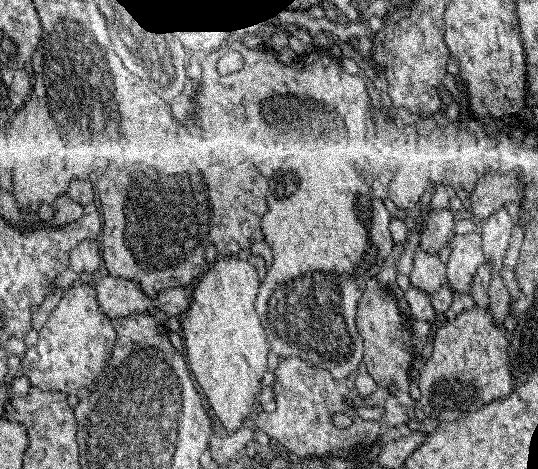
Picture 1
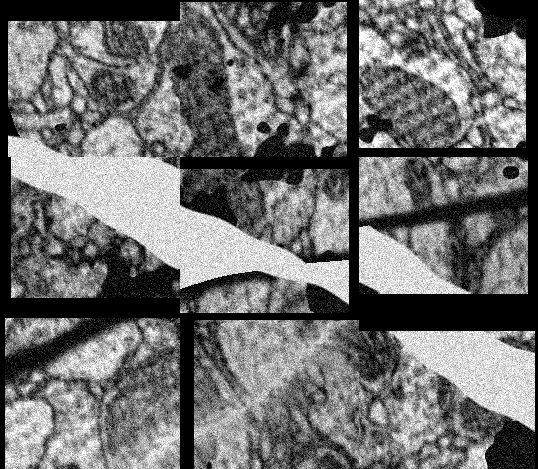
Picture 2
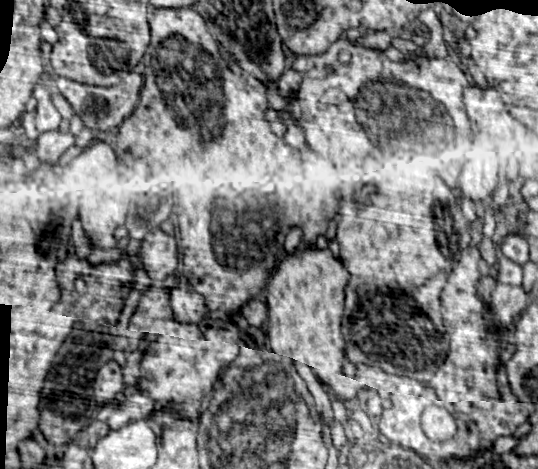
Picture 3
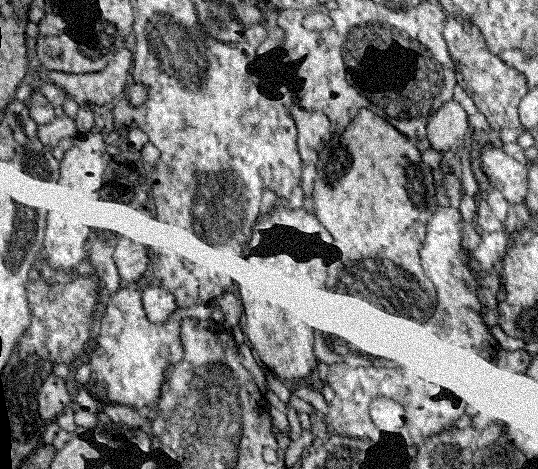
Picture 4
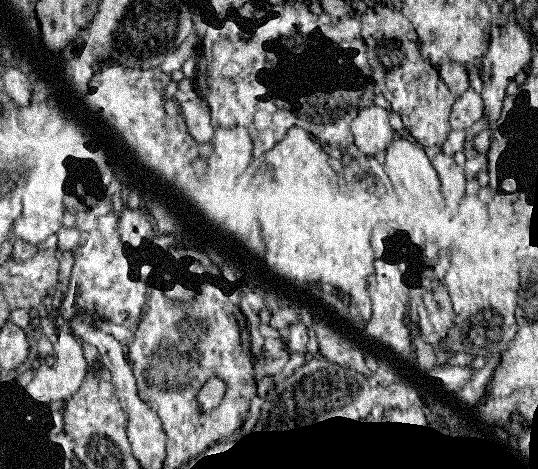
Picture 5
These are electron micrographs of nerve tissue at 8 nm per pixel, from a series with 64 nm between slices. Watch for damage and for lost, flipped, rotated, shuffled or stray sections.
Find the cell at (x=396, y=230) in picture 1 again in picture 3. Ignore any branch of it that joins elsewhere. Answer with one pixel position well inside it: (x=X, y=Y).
(x=468, y=207)

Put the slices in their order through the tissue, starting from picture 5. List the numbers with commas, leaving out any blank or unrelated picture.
5, 4, 3, 2, 1

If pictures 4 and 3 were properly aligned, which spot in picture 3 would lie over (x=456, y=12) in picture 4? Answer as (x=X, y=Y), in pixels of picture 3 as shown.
(x=471, y=68)

